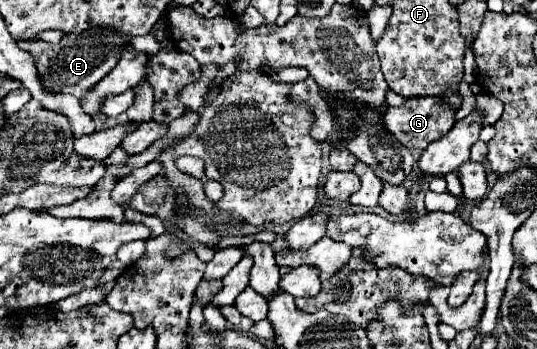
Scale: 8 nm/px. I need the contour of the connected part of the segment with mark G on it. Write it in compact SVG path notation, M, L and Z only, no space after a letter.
M410 98L404 106L386 108L384 124L388 132L406 148L424 150L432 140L444 136L456 122L454 112L440 108L438 98Z

